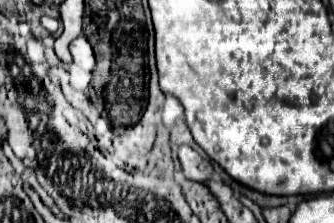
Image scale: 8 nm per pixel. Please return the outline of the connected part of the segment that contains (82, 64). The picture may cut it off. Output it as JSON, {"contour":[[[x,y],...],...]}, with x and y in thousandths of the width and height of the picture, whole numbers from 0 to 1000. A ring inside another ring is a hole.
{"contour":[[[234,161],[228,179],[216,179],[210,197],[210,242],[222,260],[222,287],[257,323],[275,323],[281,305],[281,233],[263,197],[263,179],[251,161]]]}

